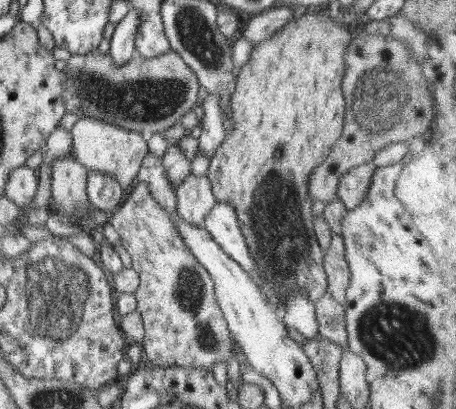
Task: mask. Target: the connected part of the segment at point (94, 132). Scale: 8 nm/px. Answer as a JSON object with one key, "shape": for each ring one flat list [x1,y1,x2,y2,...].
{"shape":[[80,118,70,131,72,135,72,150,70,155,86,169,108,174,117,180,121,188,137,182,138,172,145,155,149,152,148,144,139,131,119,128,103,122,103,119]]}

